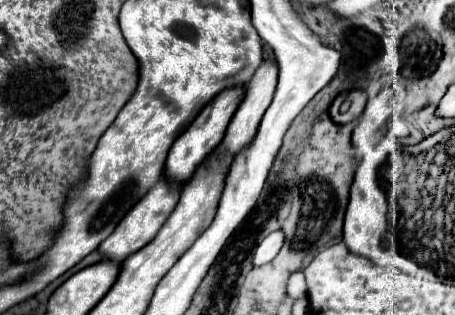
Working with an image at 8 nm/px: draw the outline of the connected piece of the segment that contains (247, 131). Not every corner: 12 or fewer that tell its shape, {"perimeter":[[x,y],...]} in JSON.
{"perimeter":[[263,62],[227,126],[223,146],[239,154],[259,128],[277,86]]}

